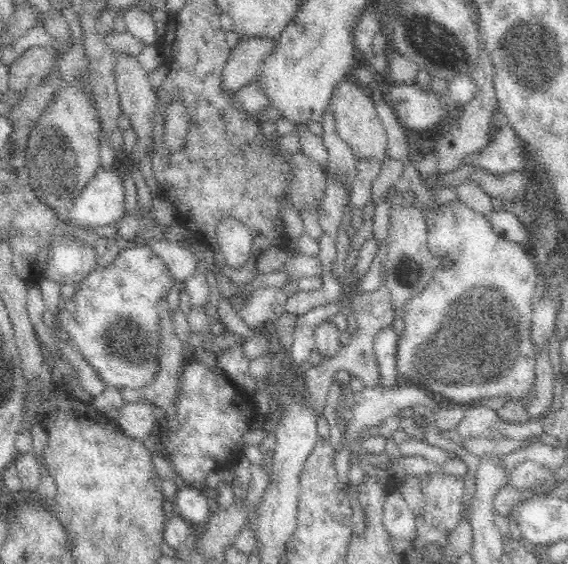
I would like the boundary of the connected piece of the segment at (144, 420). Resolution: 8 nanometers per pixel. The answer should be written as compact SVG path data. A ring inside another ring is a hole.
M139 400L125 409L119 419L119 427L125 435L137 440L145 440L155 424L152 406Z

